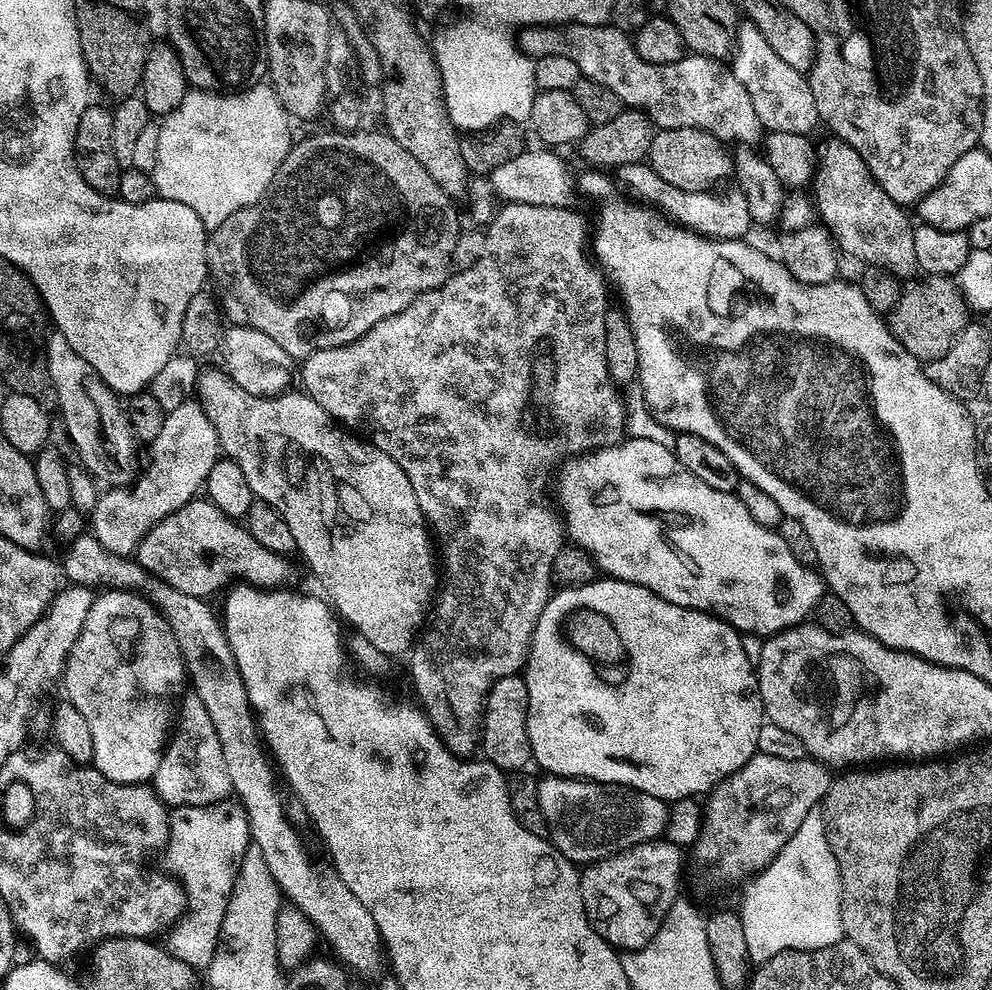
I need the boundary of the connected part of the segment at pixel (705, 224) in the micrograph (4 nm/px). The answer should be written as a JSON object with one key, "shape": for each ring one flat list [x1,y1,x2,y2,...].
{"shape":[[646,162,627,164,625,167,617,169,616,176,624,185,628,186,634,197,652,202,666,214,664,216,667,219,705,239,741,239,746,236,745,233,749,226,752,226,749,208,745,205,744,196,741,195,739,189,730,188,720,194,714,190,707,192,681,190,659,177,652,166]]}

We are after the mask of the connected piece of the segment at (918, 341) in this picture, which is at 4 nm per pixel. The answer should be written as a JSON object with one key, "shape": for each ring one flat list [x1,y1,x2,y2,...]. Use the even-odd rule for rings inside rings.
{"shape":[[925,275,917,284,908,284,900,301,887,313,886,323,898,343,915,360,927,362,942,358,958,338,958,334,970,322,970,309,957,281,947,276]]}

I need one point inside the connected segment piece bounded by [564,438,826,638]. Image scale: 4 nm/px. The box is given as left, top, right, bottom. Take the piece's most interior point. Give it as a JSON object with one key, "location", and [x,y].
{"location":[646,520]}

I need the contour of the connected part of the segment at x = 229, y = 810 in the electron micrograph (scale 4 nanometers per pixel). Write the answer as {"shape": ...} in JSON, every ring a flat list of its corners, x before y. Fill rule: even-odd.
{"shape":[[239,802,171,809,168,818,167,867,184,885,184,892,188,895,188,911,167,933,166,947,169,954,186,962,186,966,206,970,210,962,214,962,222,918,226,918,226,906,230,906,230,894,249,843,248,815]]}

